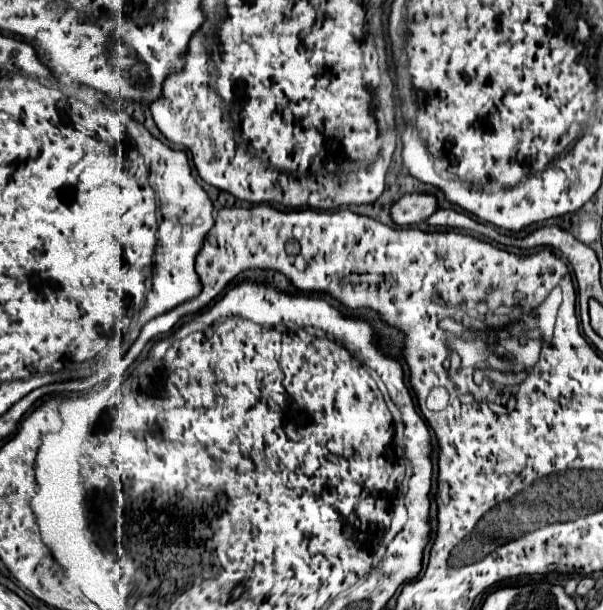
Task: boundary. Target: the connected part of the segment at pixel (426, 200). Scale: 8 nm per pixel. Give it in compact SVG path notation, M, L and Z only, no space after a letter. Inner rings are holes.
M405 194L391 208L391 216L399 226L411 226L417 222L425 222L435 210L439 210L437 198L433 194Z

